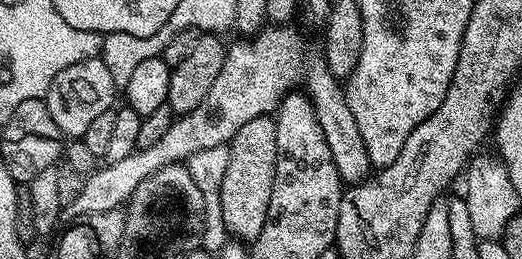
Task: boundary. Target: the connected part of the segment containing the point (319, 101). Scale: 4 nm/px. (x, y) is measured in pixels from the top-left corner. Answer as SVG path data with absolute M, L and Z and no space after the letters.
M268 25L251 41L240 41L244 43L236 43L233 47L231 44L224 52L222 73L218 73L206 98L196 108L190 109L190 113L173 118L170 129L166 129L164 136L154 141L154 145L139 148L130 153L130 157L122 157L122 161L105 162L97 166L85 178L78 197L64 204L63 218L71 221L90 213L106 213L123 208L134 189L138 189L138 185L142 185L150 173L158 173L158 169L171 163L184 163L202 149L214 149L231 143L234 133L238 133L246 121L272 115L282 100L299 88L296 86L300 82L304 82L303 94L314 105L314 113L318 113L318 125L322 125L322 134L326 137L330 157L334 159L341 180L348 185L363 183L369 178L373 165L366 153L366 144L362 142L362 133L354 122L345 88L341 80L330 73L323 58L308 59L304 39L293 27Z

